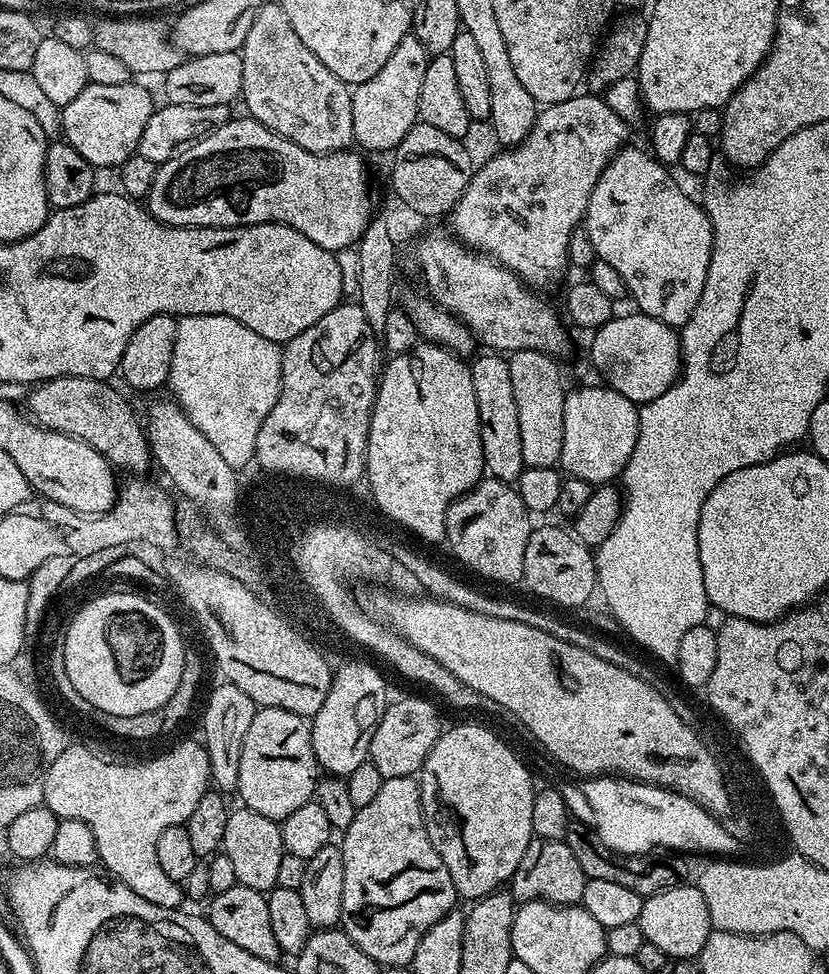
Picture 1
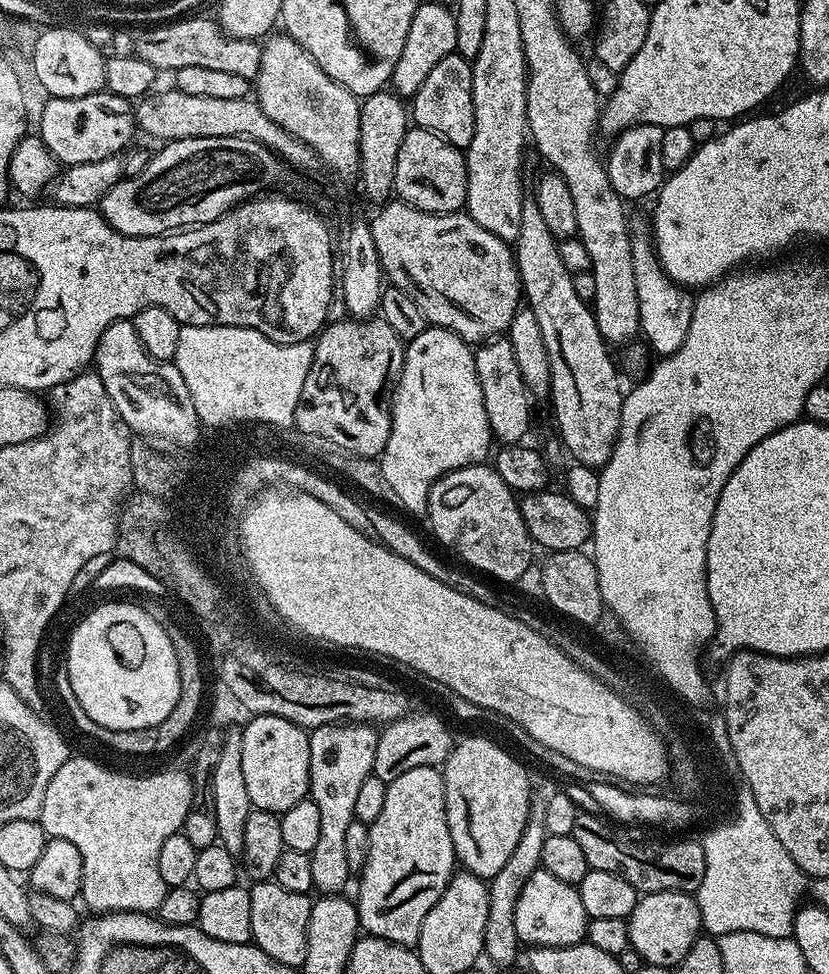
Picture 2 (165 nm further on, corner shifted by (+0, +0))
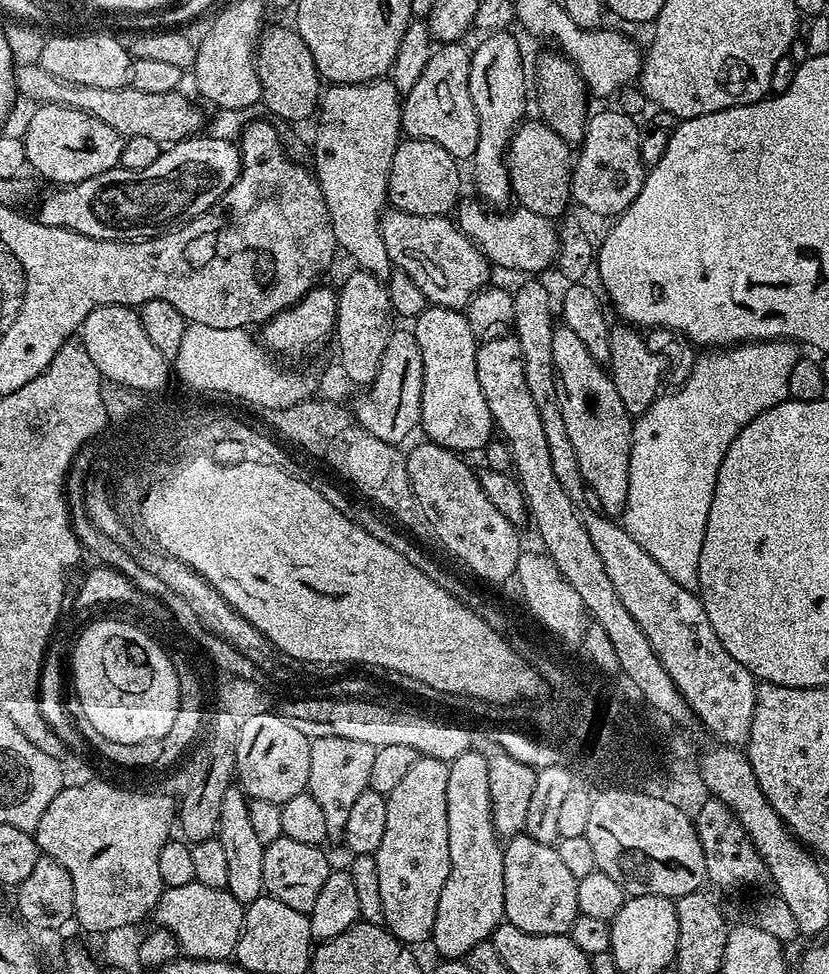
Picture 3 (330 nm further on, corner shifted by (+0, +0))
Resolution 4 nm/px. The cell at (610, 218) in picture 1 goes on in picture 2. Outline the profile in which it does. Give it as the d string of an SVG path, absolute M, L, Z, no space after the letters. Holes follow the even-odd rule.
M647 235L631 237L634 281L637 286L638 314L642 338L657 353L657 357L672 356L686 342L686 330L690 330L694 296L689 289L675 284L664 273L664 268L656 259L653 241Z

